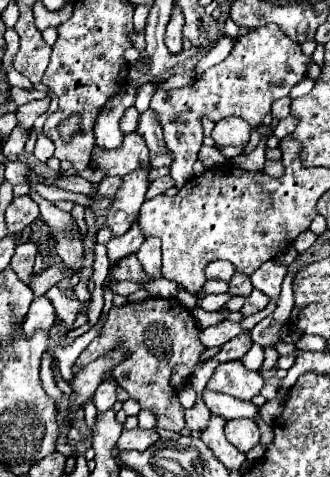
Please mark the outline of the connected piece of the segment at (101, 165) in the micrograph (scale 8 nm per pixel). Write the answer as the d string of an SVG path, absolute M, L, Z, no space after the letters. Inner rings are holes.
M138 132L124 134L124 142L120 148L106 150L100 146L92 148L90 166L96 170L104 170L106 176L126 176L128 172L136 172L138 168L148 168L148 148L144 138Z

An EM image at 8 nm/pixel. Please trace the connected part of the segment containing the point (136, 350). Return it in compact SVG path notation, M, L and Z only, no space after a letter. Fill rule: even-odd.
M148 298L136 304L112 306L102 332L78 356L76 366L84 368L96 358L106 356L116 346L124 346L128 352L126 360L112 370L116 382L130 394L130 398L140 402L144 410L154 412L154 428L180 432L186 426L186 420L178 392L184 388L184 382L190 382L192 374L204 364L202 354L206 350L206 346L200 342L200 328L192 312L178 300L166 298Z

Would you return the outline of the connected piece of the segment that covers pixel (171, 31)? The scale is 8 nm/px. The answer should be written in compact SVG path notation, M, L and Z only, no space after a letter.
M174 6L168 28L166 28L166 38L164 38L164 42L172 54L182 52L182 28L184 28L182 10L178 6Z

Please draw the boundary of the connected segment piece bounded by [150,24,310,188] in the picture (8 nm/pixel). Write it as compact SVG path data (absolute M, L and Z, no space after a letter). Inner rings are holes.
M268 24L236 38L228 58L208 68L198 82L178 90L158 90L152 96L150 108L158 114L166 146L174 154L170 176L174 178L176 188L182 188L192 176L192 164L198 160L204 139L201 123L204 116L212 122L228 116L242 116L250 126L260 126L264 116L270 112L272 102L288 96L292 86L306 76L308 62L310 56L302 54L300 44L284 36L276 24Z

